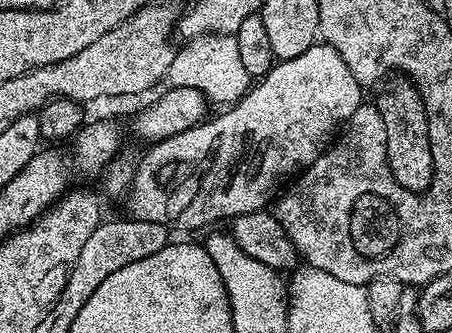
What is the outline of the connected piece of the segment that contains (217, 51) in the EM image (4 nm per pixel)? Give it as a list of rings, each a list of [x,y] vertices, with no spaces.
[[[209,32],[209,33],[205,34],[205,35],[200,35],[197,38],[190,39],[185,44],[183,44],[183,45],[185,45],[185,46],[183,46],[182,48],[180,46],[174,52],[174,57],[172,59],[172,63],[169,66],[169,73],[168,73],[167,79],[168,79],[168,82],[172,86],[174,86],[174,87],[185,87],[185,88],[195,88],[195,89],[199,89],[200,92],[203,92],[203,94],[205,94],[206,98],[210,102],[215,101],[217,103],[225,103],[225,104],[221,104],[221,105],[227,105],[227,104],[236,102],[252,86],[253,77],[247,73],[247,69],[244,68],[243,61],[240,60],[239,45],[238,45],[238,41],[236,39],[236,36],[234,34],[231,34],[231,33]]]

